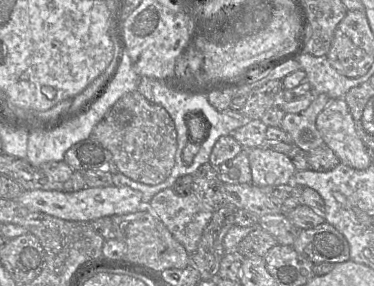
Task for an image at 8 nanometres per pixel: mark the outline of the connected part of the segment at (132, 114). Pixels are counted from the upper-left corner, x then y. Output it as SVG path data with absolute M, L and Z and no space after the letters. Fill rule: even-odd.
M138 90L122 96L95 126L91 137L112 153L118 170L134 181L160 184L174 167L177 152L174 121L166 109L148 101Z

